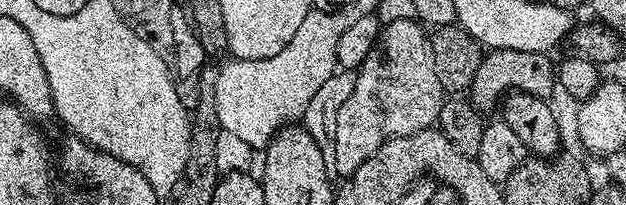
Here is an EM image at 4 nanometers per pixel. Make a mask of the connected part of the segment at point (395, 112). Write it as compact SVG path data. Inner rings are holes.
M413 17L410 18L398 18L387 26L385 23L372 52L368 52L356 71L352 96L341 105L340 112L336 115L335 150L332 153L332 170L335 175L349 176L388 140L429 130L438 121L444 91L434 71L434 62L430 59L430 39L427 31Z

